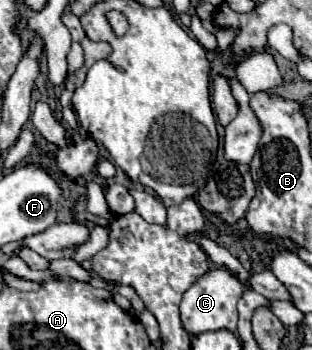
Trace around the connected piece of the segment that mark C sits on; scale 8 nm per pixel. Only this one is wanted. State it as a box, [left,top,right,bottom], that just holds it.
[179,268,245,334]

